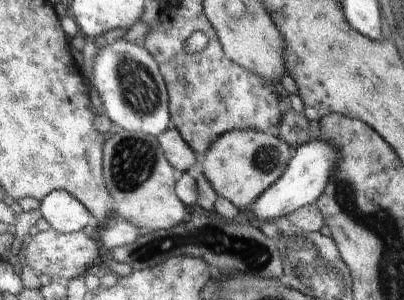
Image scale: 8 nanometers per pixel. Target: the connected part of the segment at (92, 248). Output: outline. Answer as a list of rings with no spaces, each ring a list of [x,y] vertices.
[[[52,227],[45,232],[38,232],[27,244],[23,252],[23,264],[29,266],[38,275],[57,276],[72,279],[78,276],[86,277],[92,272],[99,260],[102,260],[103,251],[99,237],[87,236],[83,232],[61,233]]]

